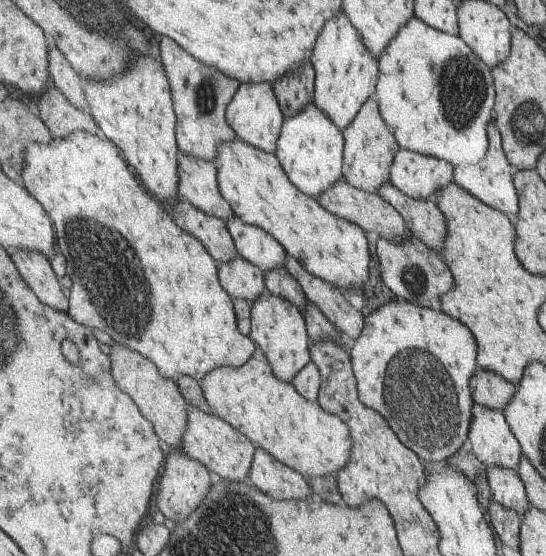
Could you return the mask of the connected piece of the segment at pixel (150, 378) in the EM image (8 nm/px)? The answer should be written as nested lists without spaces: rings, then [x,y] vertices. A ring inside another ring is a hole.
[[[113,343],[109,357],[118,386],[135,399],[142,414],[155,426],[155,431],[165,447],[168,450],[182,449],[183,434],[189,419],[189,406],[177,381],[164,377],[151,358],[123,344]]]

